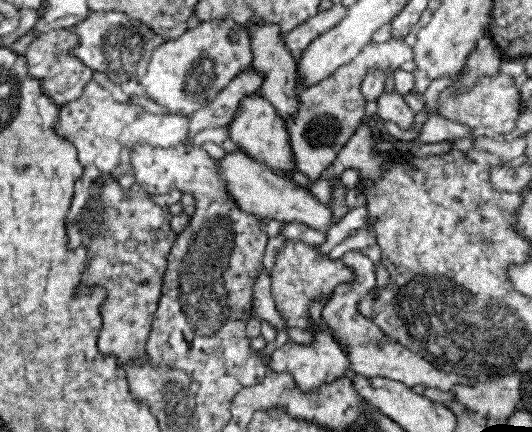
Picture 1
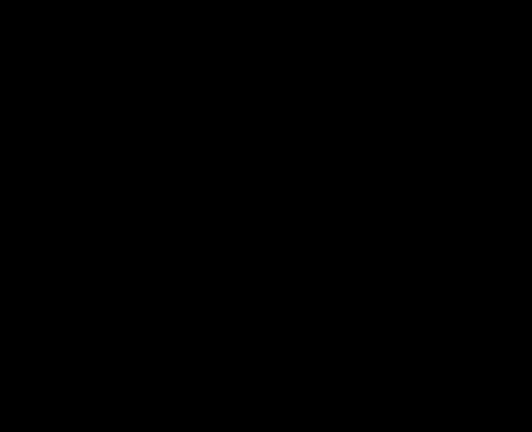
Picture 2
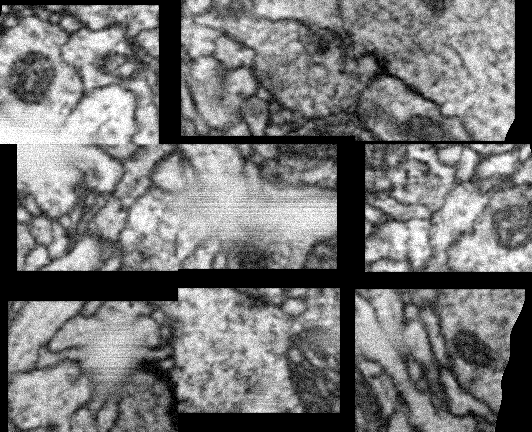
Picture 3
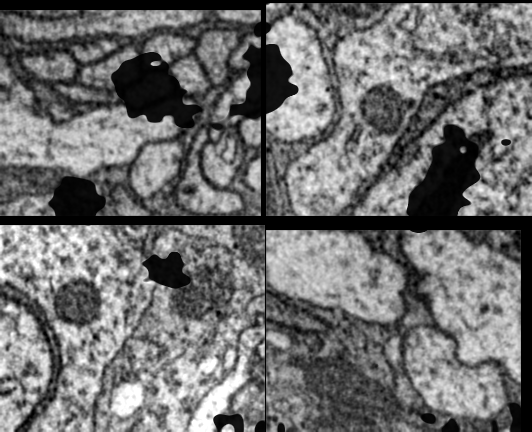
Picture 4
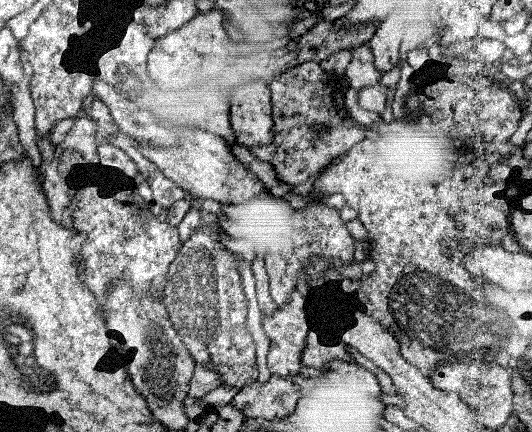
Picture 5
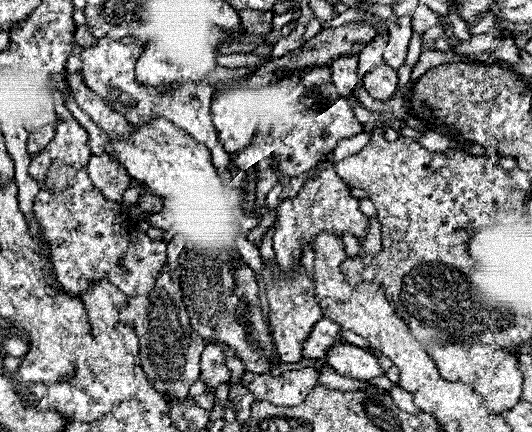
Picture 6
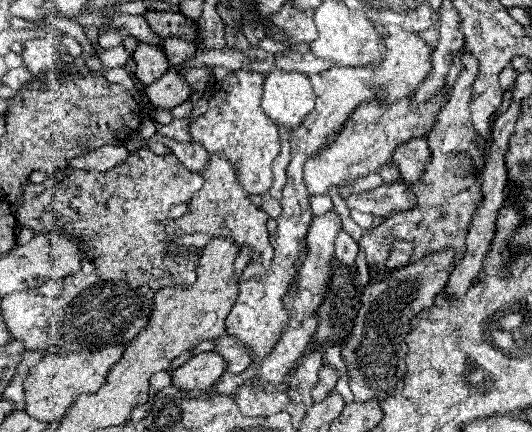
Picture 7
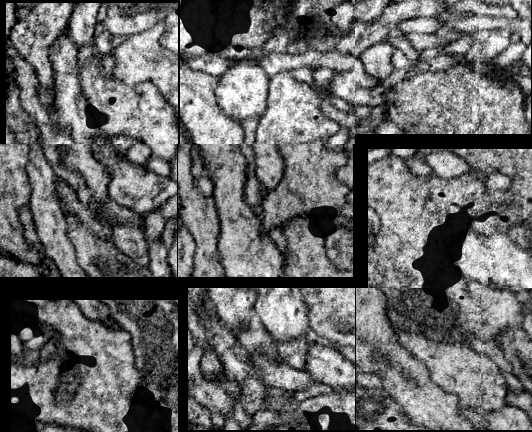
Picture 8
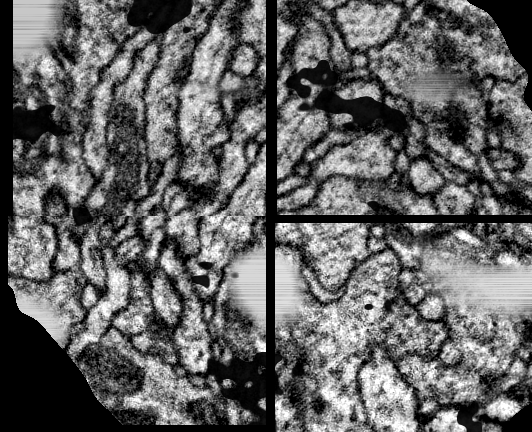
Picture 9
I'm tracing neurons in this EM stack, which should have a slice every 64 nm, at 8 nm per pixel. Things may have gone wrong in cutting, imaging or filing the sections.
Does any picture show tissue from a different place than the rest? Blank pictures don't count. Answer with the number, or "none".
4

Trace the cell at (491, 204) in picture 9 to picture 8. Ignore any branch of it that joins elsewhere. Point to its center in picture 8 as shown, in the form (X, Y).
(421, 42)

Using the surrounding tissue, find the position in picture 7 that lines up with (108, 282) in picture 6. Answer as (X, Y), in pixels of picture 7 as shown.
(411, 270)

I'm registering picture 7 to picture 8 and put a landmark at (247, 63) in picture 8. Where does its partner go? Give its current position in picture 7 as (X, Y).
(286, 63)

